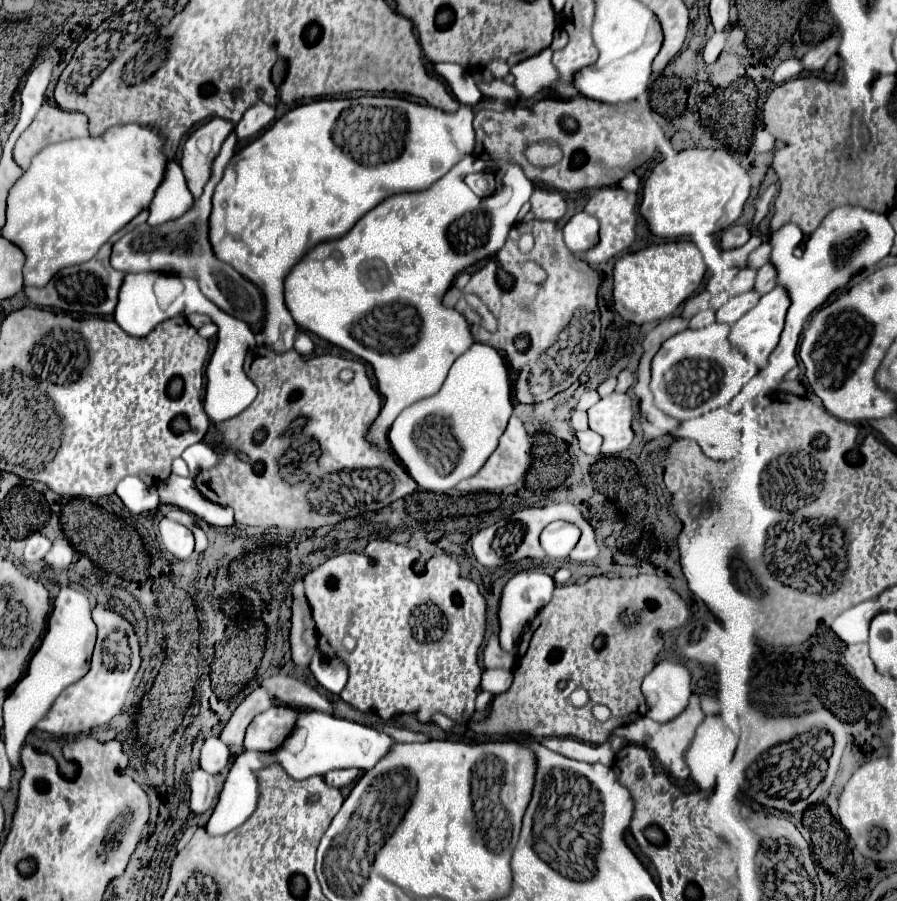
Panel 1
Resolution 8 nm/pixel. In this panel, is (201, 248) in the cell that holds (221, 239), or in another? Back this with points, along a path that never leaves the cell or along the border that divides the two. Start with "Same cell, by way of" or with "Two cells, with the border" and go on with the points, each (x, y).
Two cells, with the border (211, 214), (209, 219), (209, 227), (211, 227), (210, 237), (214, 252), (217, 254), (218, 260), (224, 261), (226, 262), (226, 264), (232, 265)

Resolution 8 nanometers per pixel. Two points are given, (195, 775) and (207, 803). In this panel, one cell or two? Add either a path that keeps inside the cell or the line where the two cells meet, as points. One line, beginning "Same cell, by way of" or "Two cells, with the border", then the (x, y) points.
Same cell, by way of (203, 806)

